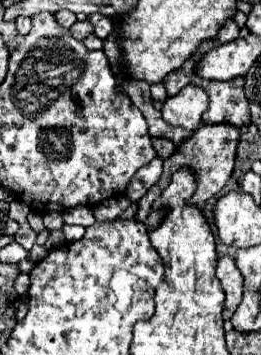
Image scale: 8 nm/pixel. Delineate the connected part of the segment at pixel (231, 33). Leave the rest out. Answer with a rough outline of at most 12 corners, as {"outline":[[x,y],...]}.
{"outline":[[233,20],[219,30],[217,46],[237,40],[239,26]]}

